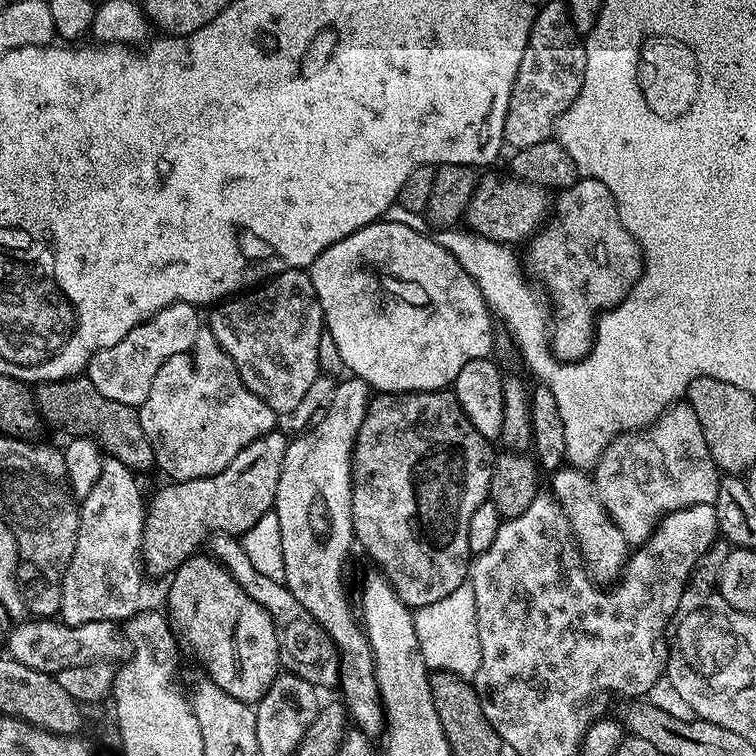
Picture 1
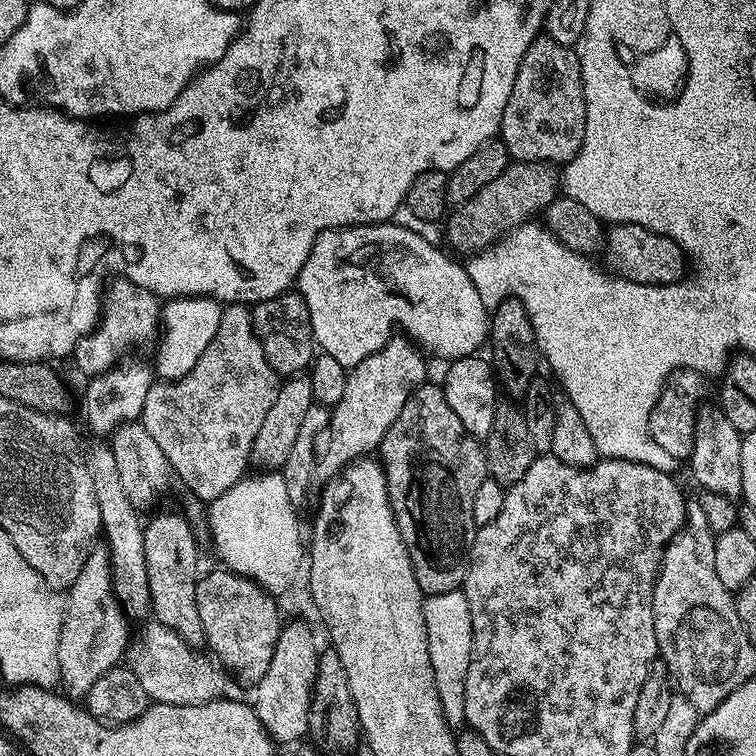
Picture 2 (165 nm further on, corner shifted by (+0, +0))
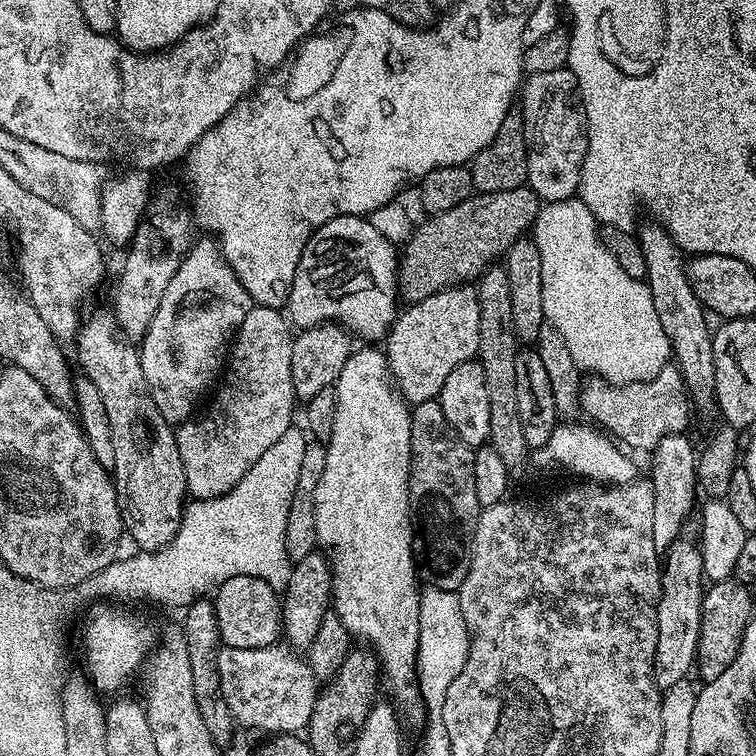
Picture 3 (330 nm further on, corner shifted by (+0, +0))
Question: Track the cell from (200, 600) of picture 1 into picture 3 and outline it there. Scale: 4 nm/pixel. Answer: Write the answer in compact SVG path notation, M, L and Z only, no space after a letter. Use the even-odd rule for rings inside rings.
M235 576L222 582L214 593L216 617L221 641L230 648L261 648L277 643L282 636L282 600L262 578Z

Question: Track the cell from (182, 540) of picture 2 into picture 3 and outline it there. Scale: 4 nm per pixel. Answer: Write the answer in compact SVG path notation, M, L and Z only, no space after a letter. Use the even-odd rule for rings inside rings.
M111 310L96 312L80 325L74 341L75 363L79 371L98 388L109 418L114 464L110 475L116 485L118 506L124 521L124 532L132 535L135 547L142 552L165 548L178 534L188 496L186 474L178 454L173 425L154 406L146 374L142 374L140 353L135 343L122 335Z

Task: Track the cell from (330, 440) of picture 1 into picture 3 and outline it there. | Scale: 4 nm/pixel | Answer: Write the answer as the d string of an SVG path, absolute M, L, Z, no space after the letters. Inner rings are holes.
M453 286L443 288L440 292L430 294L430 298L420 300L417 304L409 304L397 315L395 322L388 329L386 337L386 355L388 370L392 374L395 387L409 405L415 406L427 400L437 399L446 386L446 378L454 371L454 366L462 366L462 362L473 359L478 350L478 298L472 286Z

